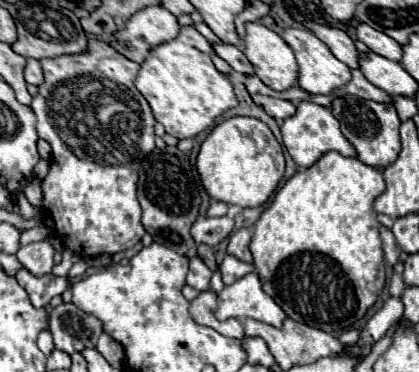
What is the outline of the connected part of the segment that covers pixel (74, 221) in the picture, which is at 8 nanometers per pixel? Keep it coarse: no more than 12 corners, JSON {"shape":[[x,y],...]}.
{"shape":[[41,59],[43,225],[83,259],[141,241],[139,65]]}

